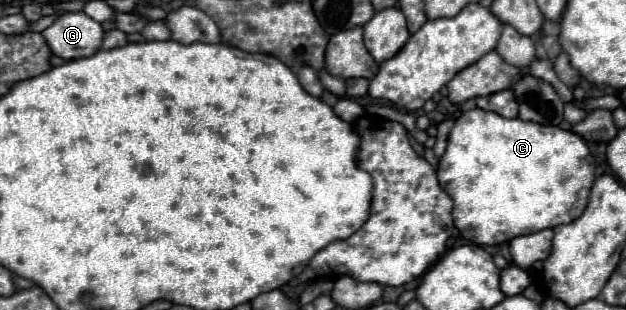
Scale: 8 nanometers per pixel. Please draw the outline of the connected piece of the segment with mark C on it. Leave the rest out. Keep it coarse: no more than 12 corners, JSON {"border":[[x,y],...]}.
{"border":[[471,109],[437,177],[477,245],[571,223],[573,131]]}

